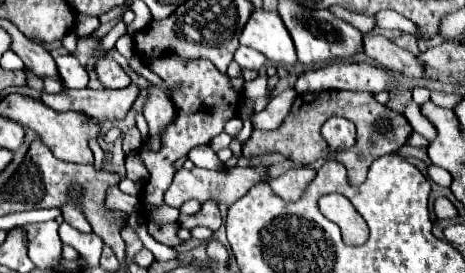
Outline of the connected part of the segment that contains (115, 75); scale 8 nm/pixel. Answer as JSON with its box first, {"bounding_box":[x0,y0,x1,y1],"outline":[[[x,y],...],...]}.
{"bounding_box":[95,58,131,88],"outline":[[[97,58],[95,74],[103,88],[127,88],[131,84],[129,74],[111,58]]]}

